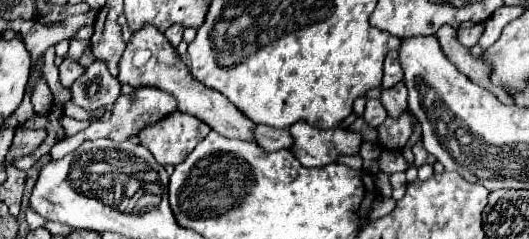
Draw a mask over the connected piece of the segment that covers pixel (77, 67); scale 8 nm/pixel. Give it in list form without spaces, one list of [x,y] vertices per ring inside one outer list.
[[[66,57],[58,69],[61,85],[70,88],[71,84],[83,74],[86,68]]]

